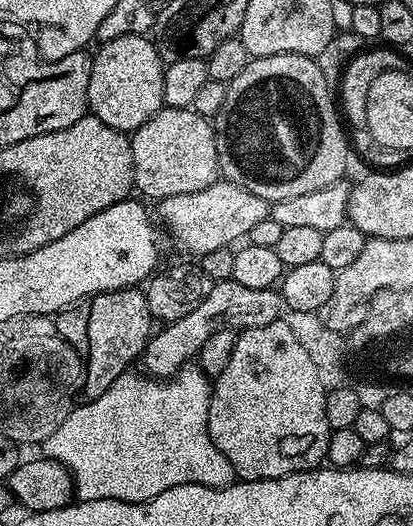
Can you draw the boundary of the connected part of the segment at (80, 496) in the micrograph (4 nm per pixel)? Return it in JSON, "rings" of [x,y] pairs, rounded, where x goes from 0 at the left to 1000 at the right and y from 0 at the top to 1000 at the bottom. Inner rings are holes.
{"rings":[[[450,694],[426,713],[407,721],[373,721],[341,709],[322,711],[305,709],[288,715],[259,740],[259,747],[249,747],[237,759],[199,764],[199,774],[196,768],[179,772],[174,785],[162,793],[162,800],[153,800],[153,808],[143,808],[143,816],[133,816],[133,823],[123,823],[123,831],[114,831],[94,844],[97,863],[107,871],[140,873],[145,880],[155,880],[165,888],[177,909],[179,943],[201,956],[249,952],[252,949],[276,949],[300,956],[354,956],[375,945],[385,945],[385,937],[397,937],[404,930],[424,930],[424,922],[470,918],[472,922],[501,922],[504,926],[550,926],[567,916],[569,905],[559,876],[550,876],[550,869],[540,869],[540,861],[530,861],[530,854],[511,838],[511,823],[506,821],[508,715],[489,709],[487,700],[475,694]]]}

